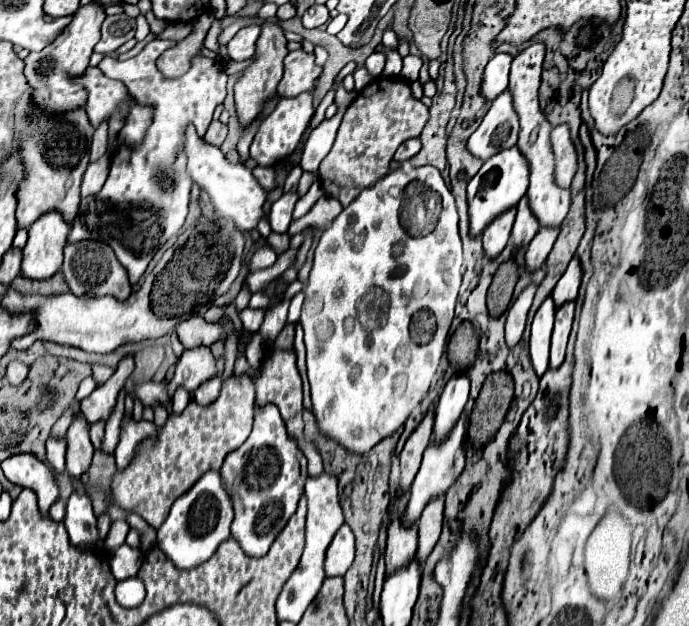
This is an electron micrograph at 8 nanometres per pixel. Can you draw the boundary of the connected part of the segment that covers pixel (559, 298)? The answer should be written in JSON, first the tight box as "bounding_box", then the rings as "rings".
{"bounding_box":[552,256,582,306],"rings":[[[574,256],[574,258],[570,260],[570,264],[568,264],[564,276],[558,280],[558,284],[556,284],[554,292],[552,292],[556,306],[562,306],[564,302],[576,300],[580,282],[582,282],[582,266],[580,266],[580,260]]]}

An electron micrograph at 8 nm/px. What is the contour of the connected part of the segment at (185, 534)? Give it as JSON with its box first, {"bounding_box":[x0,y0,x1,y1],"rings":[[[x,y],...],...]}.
{"bounding_box":[158,472,232,570],"rings":[[[206,472],[186,496],[180,496],[158,528],[158,548],[174,562],[176,568],[190,570],[202,562],[206,562],[216,552],[216,548],[230,538],[230,524],[232,524],[232,500],[222,484],[218,472]]]}

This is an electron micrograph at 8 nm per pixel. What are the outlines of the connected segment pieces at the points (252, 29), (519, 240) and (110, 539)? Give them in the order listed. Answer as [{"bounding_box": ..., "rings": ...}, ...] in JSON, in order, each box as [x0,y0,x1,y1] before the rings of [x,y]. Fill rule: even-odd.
[{"bounding_box":[228,24,260,60],"rings":[[[252,24],[248,28],[242,28],[230,42],[228,42],[228,54],[232,60],[248,60],[254,56],[256,40],[260,36],[260,26]]]},{"bounding_box":[512,196,540,248],"rings":[[[524,196],[518,202],[516,208],[518,208],[518,214],[516,214],[516,222],[514,222],[514,228],[512,228],[512,240],[514,240],[516,248],[522,248],[522,246],[526,246],[536,236],[540,224],[538,224],[536,216],[530,210],[528,196]]]},{"bounding_box":[104,520,130,551],"rings":[[[125,520],[114,521],[104,541],[106,550],[111,551],[124,544],[129,530],[130,526]]]}]

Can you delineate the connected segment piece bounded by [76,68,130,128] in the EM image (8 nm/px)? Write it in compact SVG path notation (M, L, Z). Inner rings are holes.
M88 68L82 78L76 78L76 82L84 84L88 92L86 114L94 128L98 128L98 124L108 118L118 108L118 104L122 104L130 96L120 80L106 78L100 68Z

